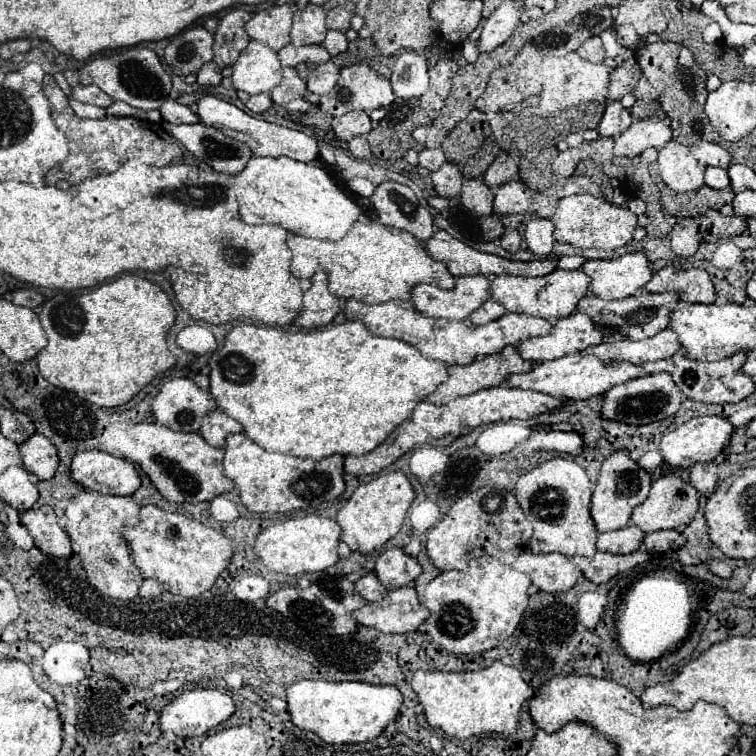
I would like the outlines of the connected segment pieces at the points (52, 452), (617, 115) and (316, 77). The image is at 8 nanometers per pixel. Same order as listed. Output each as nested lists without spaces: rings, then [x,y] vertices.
[[[34,434],[20,446],[22,464],[28,472],[36,474],[40,480],[50,480],[58,468],[58,450],[56,446],[44,436]]]
[[[618,100],[608,102],[602,122],[600,122],[600,136],[618,136],[630,126],[630,122],[632,122],[632,116],[622,106],[622,102]]]
[[[328,60],[324,64],[318,64],[314,74],[306,80],[308,82],[308,92],[314,92],[318,96],[328,94],[336,86],[338,76],[340,76],[340,68],[332,60]]]

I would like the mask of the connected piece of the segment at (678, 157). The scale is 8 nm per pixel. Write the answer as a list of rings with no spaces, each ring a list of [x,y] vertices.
[[[670,140],[660,150],[658,168],[664,184],[668,184],[674,192],[698,190],[704,184],[706,166],[700,164],[690,150],[676,140]]]

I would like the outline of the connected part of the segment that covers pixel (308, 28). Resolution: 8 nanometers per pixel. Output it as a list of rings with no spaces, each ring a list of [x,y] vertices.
[[[308,4],[306,8],[294,12],[294,24],[290,30],[290,40],[294,46],[320,44],[326,32],[326,10],[322,6]]]

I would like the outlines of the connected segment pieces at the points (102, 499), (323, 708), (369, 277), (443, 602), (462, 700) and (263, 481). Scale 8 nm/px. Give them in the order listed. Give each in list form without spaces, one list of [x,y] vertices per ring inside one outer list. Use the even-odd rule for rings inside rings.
[[[82,490],[78,492],[64,510],[64,530],[72,540],[72,550],[84,562],[88,580],[104,596],[118,600],[134,600],[138,596],[144,578],[136,564],[132,564],[132,552],[128,552],[128,542],[120,532],[138,520],[140,506],[130,496],[108,496],[98,492]]]
[[[298,680],[288,688],[288,712],[294,726],[318,734],[328,744],[370,742],[402,708],[402,694],[396,686],[376,686],[368,682],[324,682]]]
[[[376,220],[356,222],[350,232],[338,240],[316,240],[300,234],[290,234],[288,246],[294,252],[292,272],[296,278],[312,278],[318,270],[328,272],[328,290],[338,298],[354,298],[366,304],[388,300],[410,300],[416,284],[428,282],[438,288],[454,288],[456,278],[424,252],[424,242],[410,232],[382,226]]]
[[[480,556],[468,562],[468,570],[440,572],[424,592],[422,606],[430,610],[430,622],[426,618],[424,630],[430,638],[456,654],[476,654],[498,646],[508,640],[520,624],[522,614],[528,608],[528,588],[532,580],[494,556]]]
[[[494,662],[492,666],[476,672],[416,670],[410,684],[418,694],[428,724],[458,740],[466,740],[482,732],[514,734],[518,730],[518,714],[522,704],[534,694],[532,686],[522,680],[518,668],[502,662]]]
[[[230,434],[226,440],[224,474],[236,484],[242,504],[250,512],[290,512],[338,498],[346,490],[344,482],[344,456],[334,454],[324,460],[310,460],[288,456],[280,452],[266,452],[248,434]]]

